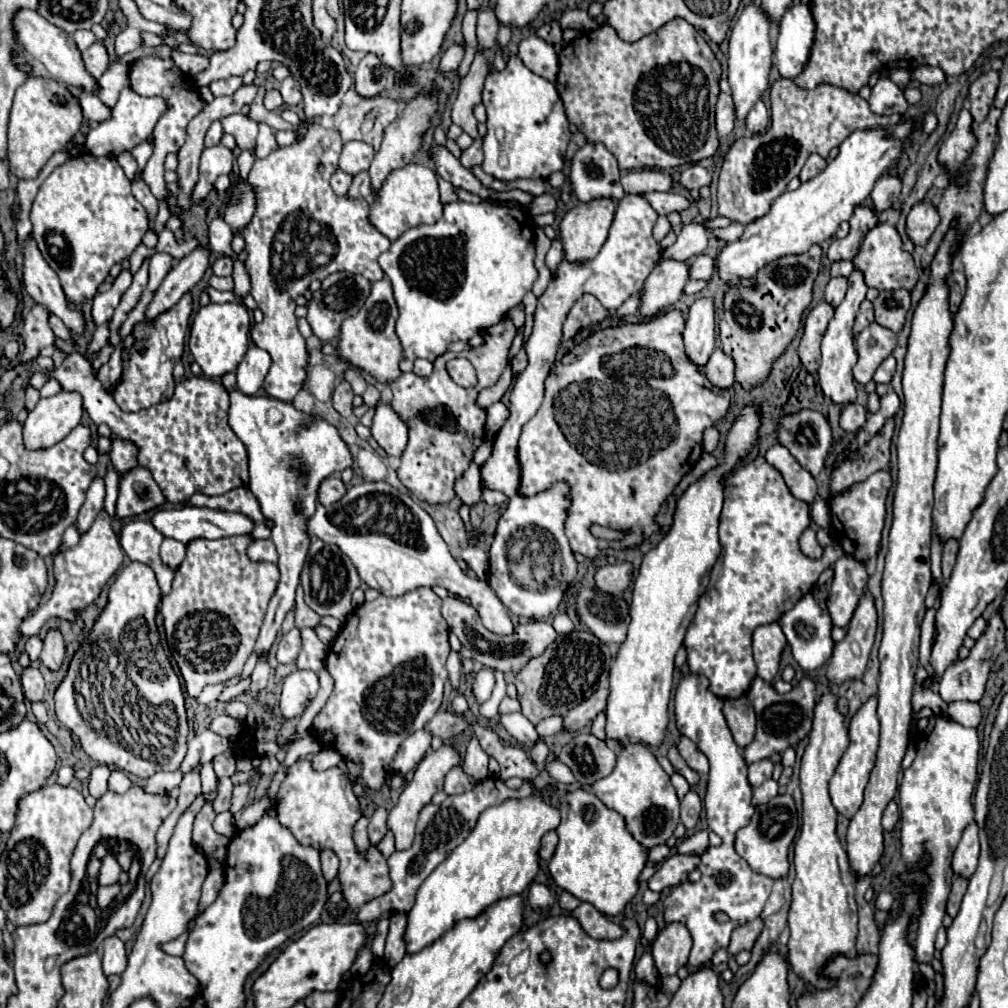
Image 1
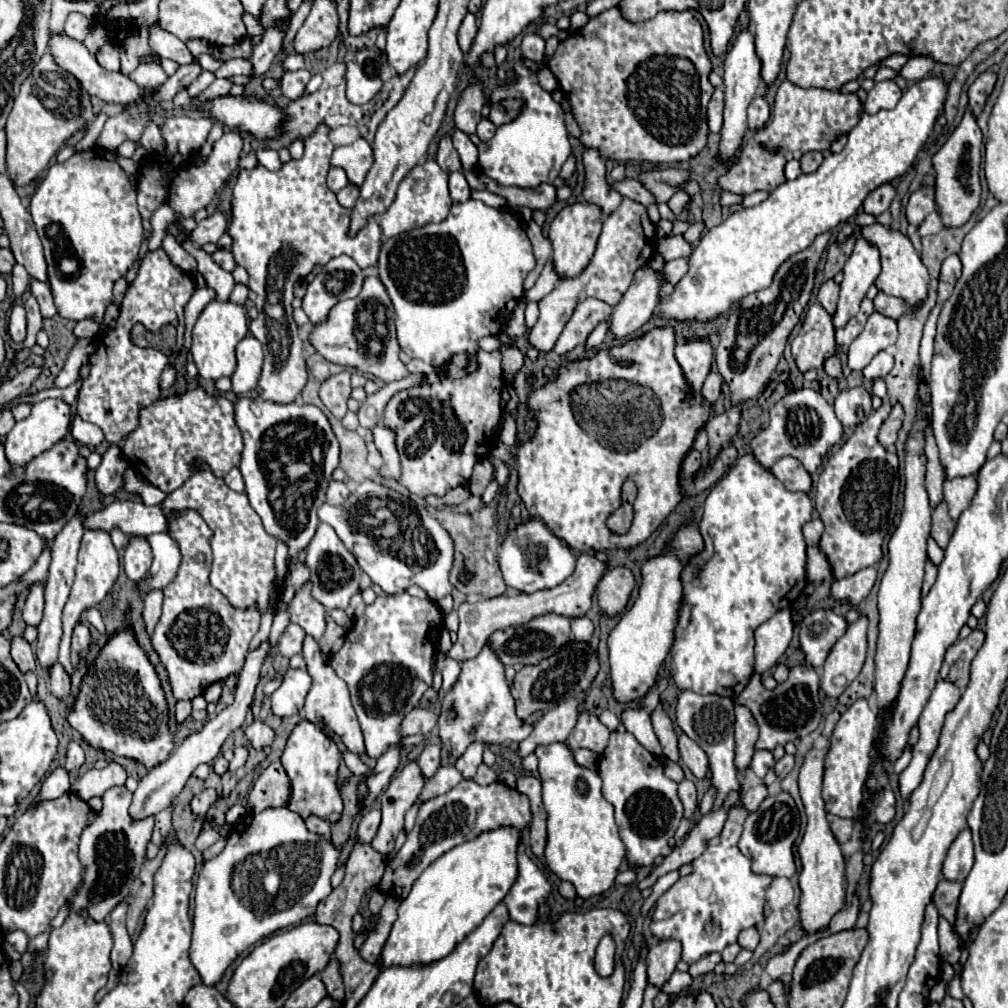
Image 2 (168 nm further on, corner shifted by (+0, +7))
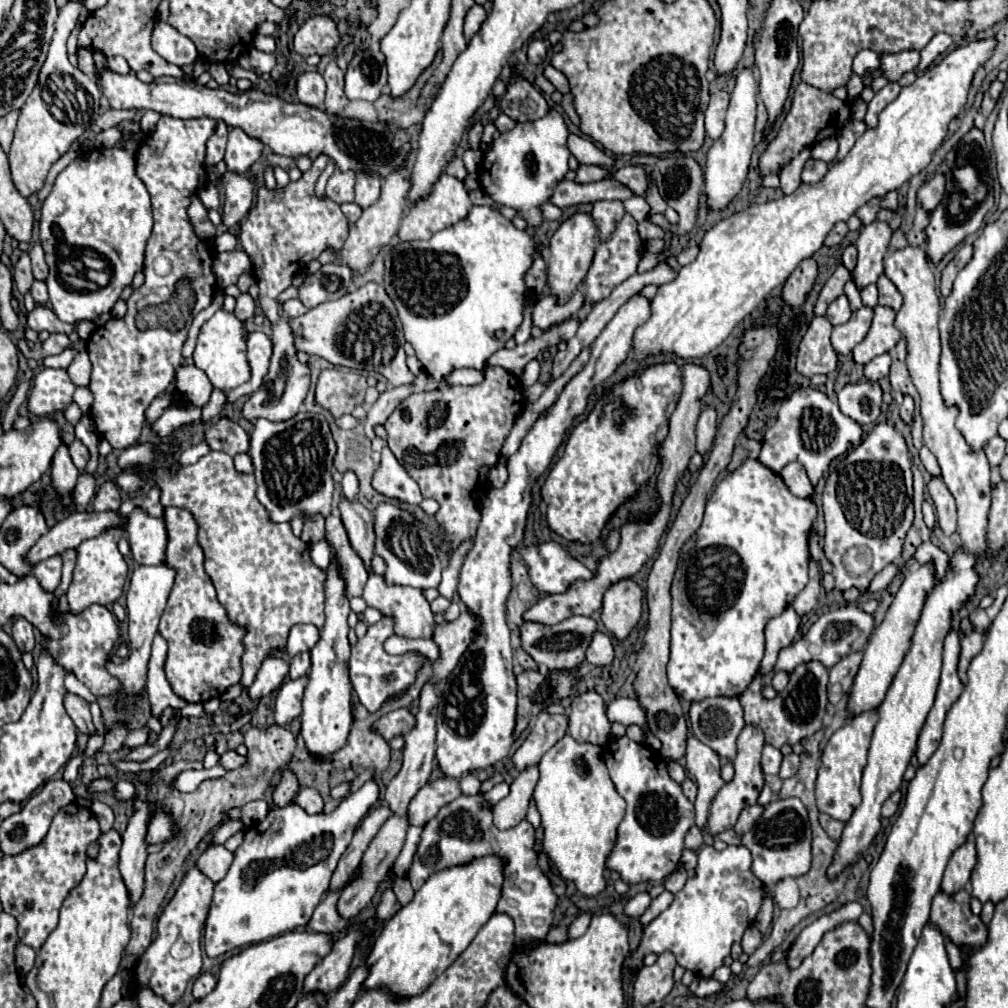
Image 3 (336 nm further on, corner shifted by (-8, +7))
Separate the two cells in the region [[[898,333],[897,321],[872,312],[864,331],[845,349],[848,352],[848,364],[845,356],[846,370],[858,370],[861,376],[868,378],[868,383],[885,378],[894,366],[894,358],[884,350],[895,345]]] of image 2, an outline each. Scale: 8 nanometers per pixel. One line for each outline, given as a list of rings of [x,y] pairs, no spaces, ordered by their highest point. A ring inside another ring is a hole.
[[[872,312],[866,321],[864,331],[845,349],[848,352],[848,364],[845,356],[845,368],[862,373],[872,358],[887,347],[895,345],[898,338],[897,321],[878,312]]]
[[[880,351],[878,354],[876,354],[876,356],[874,356],[874,358],[872,358],[871,362],[865,366],[861,376],[864,375],[864,378],[868,378],[868,383],[871,383],[878,378],[885,378],[885,376],[889,374],[890,370],[892,370],[893,366],[893,354],[888,354],[885,351]]]

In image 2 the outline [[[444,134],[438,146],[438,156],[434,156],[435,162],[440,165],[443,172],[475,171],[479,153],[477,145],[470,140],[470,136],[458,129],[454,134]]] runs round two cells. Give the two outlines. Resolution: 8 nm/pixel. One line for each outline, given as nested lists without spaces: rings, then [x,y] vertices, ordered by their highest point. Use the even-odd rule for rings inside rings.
[[[458,129],[455,130],[454,134],[451,134],[451,139],[454,149],[456,149],[459,154],[462,171],[475,171],[479,157],[477,145],[470,140],[470,136],[467,136]]]
[[[444,133],[445,136],[440,140],[440,146],[438,146],[438,156],[435,155],[434,159],[440,165],[443,172],[451,173],[456,171],[462,171],[462,164],[460,162],[459,154],[451,139],[451,135]]]

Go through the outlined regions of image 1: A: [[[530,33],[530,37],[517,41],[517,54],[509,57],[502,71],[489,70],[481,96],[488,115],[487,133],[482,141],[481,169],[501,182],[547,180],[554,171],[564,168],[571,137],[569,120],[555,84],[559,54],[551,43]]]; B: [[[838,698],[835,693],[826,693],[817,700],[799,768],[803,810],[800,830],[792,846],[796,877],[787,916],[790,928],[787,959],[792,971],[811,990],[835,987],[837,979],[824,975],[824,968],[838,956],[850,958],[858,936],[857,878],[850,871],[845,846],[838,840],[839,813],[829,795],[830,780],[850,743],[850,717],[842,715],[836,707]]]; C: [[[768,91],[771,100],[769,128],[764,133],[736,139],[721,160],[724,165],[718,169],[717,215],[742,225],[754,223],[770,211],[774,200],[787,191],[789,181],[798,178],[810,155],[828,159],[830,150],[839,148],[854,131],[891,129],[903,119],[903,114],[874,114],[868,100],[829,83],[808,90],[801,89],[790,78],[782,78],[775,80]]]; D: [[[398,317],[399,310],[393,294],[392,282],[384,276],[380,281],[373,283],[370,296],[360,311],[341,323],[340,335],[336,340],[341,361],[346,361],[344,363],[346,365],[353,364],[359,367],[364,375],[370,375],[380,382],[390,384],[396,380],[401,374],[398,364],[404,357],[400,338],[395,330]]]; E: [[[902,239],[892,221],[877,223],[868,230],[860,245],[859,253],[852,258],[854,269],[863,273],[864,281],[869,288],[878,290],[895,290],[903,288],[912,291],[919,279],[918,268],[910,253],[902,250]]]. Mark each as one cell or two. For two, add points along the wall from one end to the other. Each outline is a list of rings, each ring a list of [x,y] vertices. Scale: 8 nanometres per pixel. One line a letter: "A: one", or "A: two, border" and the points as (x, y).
A: two, border (517, 53), (519, 58), (531, 70), (554, 82)
B: one
C: one
D: one
E: one

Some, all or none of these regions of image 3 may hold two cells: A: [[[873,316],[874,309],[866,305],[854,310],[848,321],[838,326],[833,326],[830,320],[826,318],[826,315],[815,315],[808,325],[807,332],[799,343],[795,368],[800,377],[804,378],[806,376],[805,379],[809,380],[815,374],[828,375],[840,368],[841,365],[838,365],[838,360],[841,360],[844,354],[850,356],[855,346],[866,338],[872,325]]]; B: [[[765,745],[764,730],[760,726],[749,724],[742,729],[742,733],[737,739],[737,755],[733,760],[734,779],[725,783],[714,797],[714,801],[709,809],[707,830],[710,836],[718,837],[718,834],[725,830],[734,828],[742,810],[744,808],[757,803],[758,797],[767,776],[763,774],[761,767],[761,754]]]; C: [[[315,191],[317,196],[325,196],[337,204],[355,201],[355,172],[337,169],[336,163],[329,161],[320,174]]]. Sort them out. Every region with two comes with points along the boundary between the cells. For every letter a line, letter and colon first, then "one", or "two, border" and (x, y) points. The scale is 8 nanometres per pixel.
A: two, border (833, 326), (830, 333), (831, 346), (841, 356)
B: one
C: two, border (337, 169), (326, 180), (324, 195)

